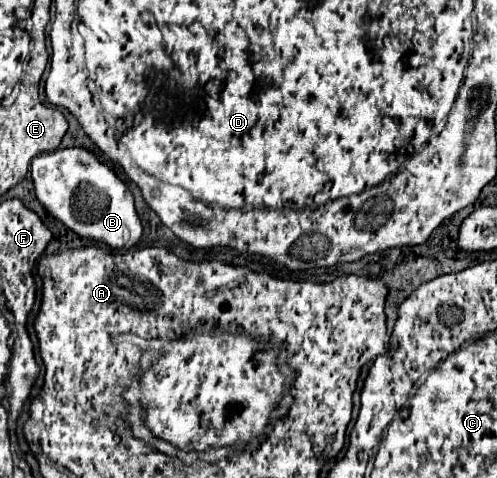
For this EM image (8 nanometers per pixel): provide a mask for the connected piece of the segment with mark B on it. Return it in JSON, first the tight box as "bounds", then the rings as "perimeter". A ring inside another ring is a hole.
{"bounds":[31,147,143,249],"perimeter":[[[67,147],[41,153],[31,163],[31,179],[45,209],[79,237],[99,241],[109,249],[131,249],[139,241],[143,225],[135,211],[133,195],[127,195],[125,183],[91,151]]]}

